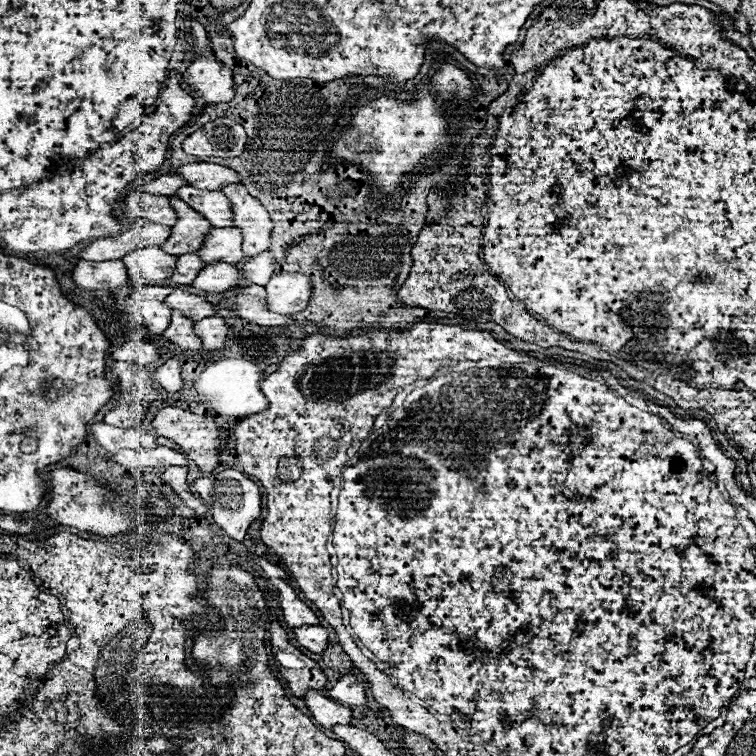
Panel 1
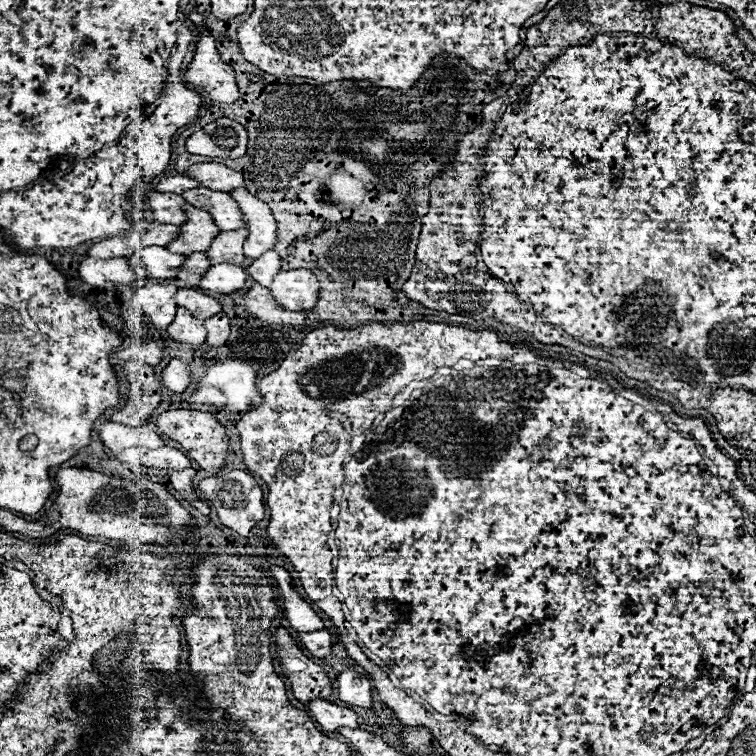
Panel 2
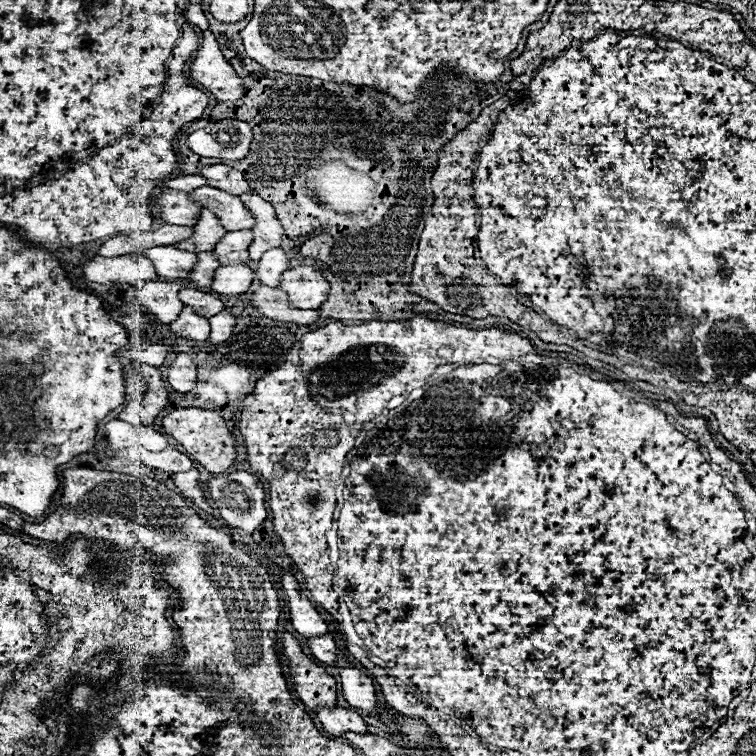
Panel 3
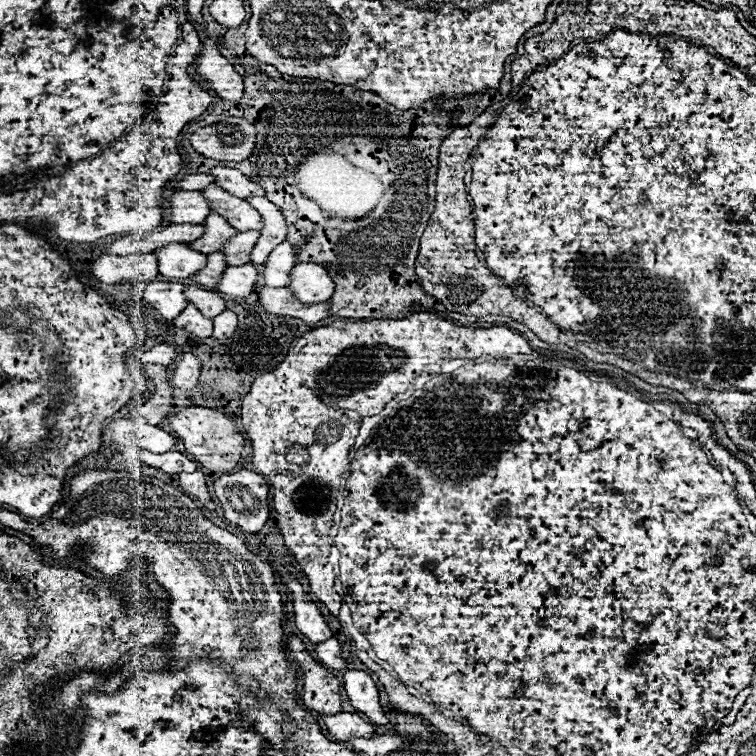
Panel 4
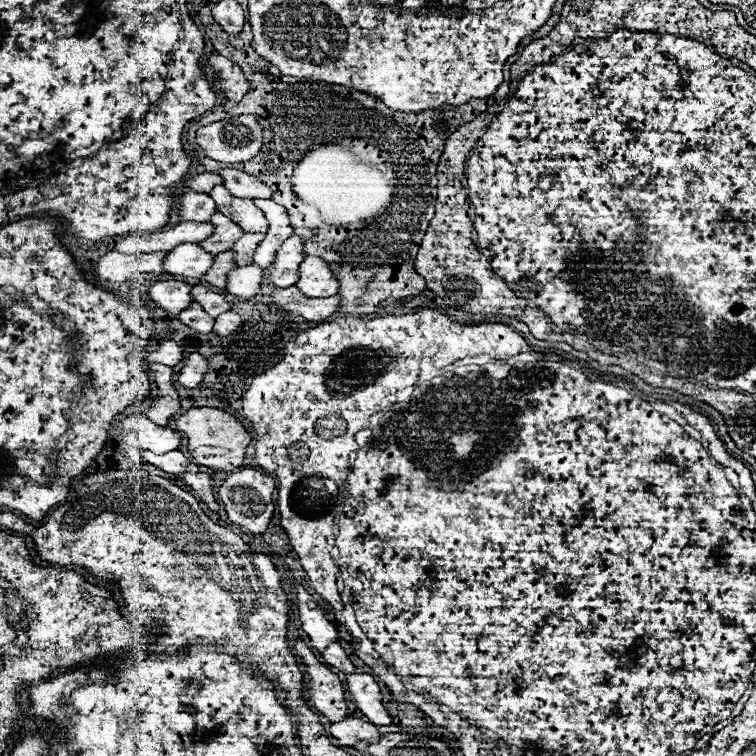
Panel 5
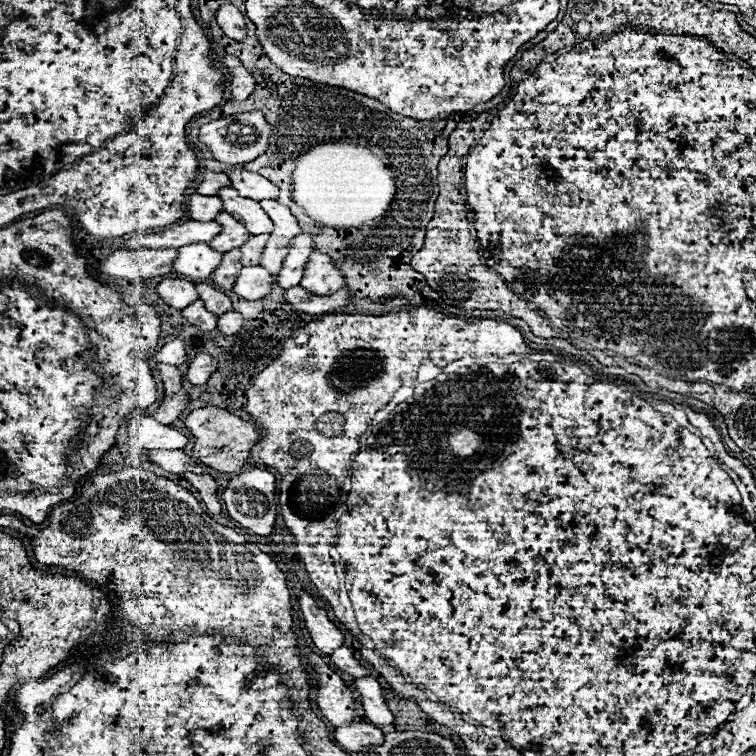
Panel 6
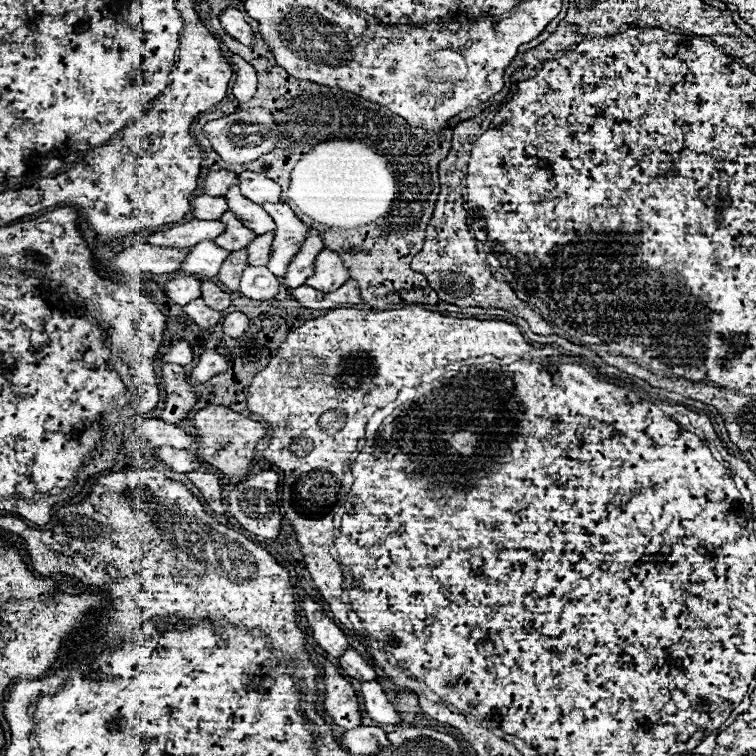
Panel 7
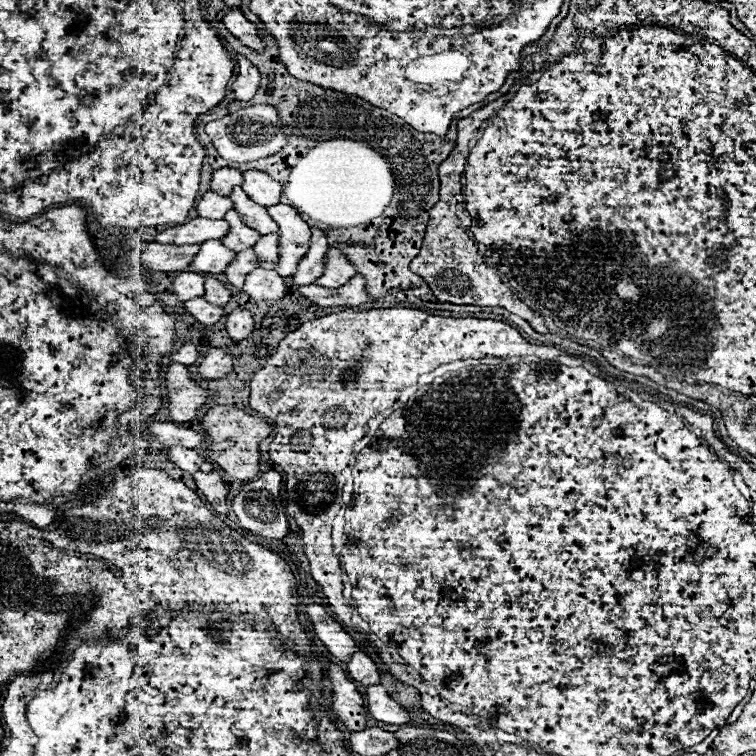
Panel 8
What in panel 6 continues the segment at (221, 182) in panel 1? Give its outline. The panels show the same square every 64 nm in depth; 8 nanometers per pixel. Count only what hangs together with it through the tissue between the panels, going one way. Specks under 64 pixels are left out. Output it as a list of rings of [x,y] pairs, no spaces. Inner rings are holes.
[[[232,170],[232,172],[228,172],[228,176],[232,180],[232,188],[236,188],[238,194],[244,198],[252,198],[256,202],[278,198],[278,186],[256,172]]]

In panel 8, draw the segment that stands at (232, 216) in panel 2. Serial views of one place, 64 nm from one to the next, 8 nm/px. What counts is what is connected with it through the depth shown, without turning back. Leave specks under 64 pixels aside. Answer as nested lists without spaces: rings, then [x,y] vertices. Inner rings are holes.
[[[236,186],[230,194],[232,202],[234,202],[234,210],[240,214],[242,222],[254,230],[258,230],[260,234],[272,234],[272,232],[278,232],[278,224],[272,220],[272,216],[268,216],[266,208],[256,204],[254,200],[248,198],[248,194]]]

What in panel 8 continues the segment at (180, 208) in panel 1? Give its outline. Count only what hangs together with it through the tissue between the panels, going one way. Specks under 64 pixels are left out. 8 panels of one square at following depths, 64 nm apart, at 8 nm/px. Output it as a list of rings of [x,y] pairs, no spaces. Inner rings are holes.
[[[234,210],[228,212],[224,216],[224,220],[228,220],[228,224],[230,224],[230,234],[222,238],[222,244],[226,248],[232,248],[234,252],[242,252],[246,248],[252,248],[252,244],[256,244],[260,240],[260,232],[248,228]]]

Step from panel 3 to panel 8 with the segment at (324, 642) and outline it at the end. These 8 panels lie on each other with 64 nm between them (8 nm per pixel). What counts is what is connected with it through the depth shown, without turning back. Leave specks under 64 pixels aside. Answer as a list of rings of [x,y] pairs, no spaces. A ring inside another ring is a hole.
[[[356,652],[346,666],[348,666],[350,678],[358,680],[364,686],[372,686],[372,684],[380,682],[380,674],[378,674],[376,664],[364,652]]]

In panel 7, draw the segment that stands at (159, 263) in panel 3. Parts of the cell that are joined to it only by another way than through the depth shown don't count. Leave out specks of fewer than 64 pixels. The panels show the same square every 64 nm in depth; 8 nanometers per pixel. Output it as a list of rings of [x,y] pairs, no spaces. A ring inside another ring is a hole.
[[[204,240],[196,246],[192,246],[190,254],[186,256],[186,260],[182,262],[182,272],[184,274],[196,274],[196,276],[202,276],[202,278],[214,278],[224,260],[228,258],[228,250],[216,246],[212,240]]]

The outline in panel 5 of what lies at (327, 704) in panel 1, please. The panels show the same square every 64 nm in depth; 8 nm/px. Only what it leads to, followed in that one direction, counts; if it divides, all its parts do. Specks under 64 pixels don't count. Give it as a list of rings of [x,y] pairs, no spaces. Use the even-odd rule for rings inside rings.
[[[348,716],[342,722],[330,724],[330,734],[340,742],[340,746],[354,746],[356,742],[374,744],[376,740],[380,740],[378,726],[354,716]]]

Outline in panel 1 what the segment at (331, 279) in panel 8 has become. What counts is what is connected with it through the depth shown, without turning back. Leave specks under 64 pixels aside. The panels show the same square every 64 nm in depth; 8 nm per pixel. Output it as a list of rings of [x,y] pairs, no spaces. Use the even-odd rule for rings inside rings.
[[[274,274],[266,284],[266,304],[278,314],[298,314],[312,298],[312,280],[306,274]]]

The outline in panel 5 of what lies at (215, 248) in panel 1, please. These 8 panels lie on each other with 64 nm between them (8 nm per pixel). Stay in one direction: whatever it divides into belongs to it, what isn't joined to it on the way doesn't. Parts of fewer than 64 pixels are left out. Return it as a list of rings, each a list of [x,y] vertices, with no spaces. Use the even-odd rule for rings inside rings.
[[[244,234],[236,244],[234,244],[234,252],[236,252],[236,264],[244,266],[244,264],[252,264],[252,256],[260,244],[260,240],[264,240],[264,234]]]

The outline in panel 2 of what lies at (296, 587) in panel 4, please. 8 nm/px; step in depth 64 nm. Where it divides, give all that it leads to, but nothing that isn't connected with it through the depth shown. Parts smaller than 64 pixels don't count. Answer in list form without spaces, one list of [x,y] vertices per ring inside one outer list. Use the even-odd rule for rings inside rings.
[[[272,566],[270,568],[272,576],[278,580],[280,592],[284,596],[284,606],[288,612],[288,622],[296,632],[316,632],[320,628],[324,628],[320,616],[310,608],[310,604],[294,590],[292,578],[284,568]]]

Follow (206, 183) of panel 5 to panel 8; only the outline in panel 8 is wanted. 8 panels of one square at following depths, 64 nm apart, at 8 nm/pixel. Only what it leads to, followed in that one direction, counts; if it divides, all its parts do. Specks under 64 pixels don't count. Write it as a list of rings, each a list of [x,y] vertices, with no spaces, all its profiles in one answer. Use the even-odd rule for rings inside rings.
[[[220,168],[212,174],[212,182],[210,182],[210,190],[222,196],[230,196],[234,186],[242,186],[244,176],[240,170],[236,168]]]

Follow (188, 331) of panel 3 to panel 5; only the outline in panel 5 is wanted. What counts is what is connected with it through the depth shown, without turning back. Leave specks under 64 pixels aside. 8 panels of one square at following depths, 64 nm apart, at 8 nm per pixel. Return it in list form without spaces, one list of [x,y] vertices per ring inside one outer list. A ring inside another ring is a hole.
[[[192,302],[184,312],[180,312],[178,318],[182,320],[182,324],[190,326],[192,330],[196,330],[196,332],[200,332],[200,334],[212,332],[212,326],[214,326],[214,318],[208,316],[208,314],[202,310],[202,306],[196,304],[196,302]]]

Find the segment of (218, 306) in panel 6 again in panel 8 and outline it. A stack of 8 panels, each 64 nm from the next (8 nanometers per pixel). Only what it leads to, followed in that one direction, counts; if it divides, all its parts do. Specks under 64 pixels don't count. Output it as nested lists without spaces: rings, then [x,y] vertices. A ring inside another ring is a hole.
[[[206,278],[206,294],[204,294],[204,298],[208,302],[218,304],[218,306],[226,306],[230,296],[232,296],[232,292],[226,288],[226,284],[222,284],[216,278]]]

